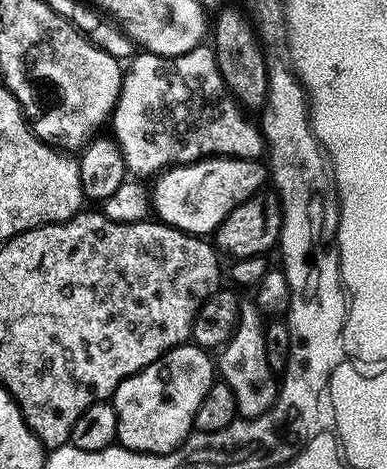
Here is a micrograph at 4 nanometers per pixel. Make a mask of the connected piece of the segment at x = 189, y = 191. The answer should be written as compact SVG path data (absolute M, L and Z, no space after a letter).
M203 158L188 166L164 170L154 182L153 210L158 221L187 234L211 236L233 208L245 204L245 200L266 187L263 185L268 185L269 170L262 161L254 158Z

